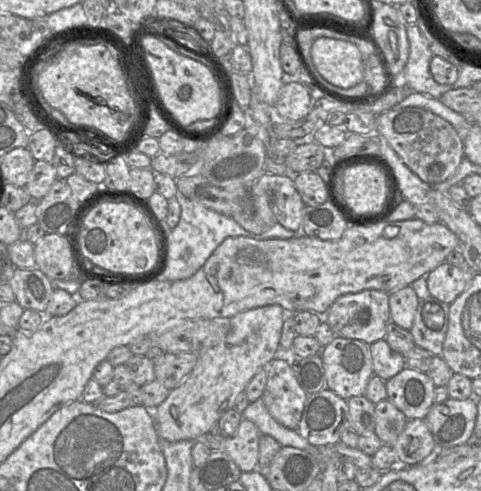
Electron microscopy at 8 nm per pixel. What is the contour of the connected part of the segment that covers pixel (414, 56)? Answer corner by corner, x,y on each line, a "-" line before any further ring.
417,23
407,24
406,30
410,52
398,80
406,84
411,91
432,98
439,98
444,93
454,89
454,86
437,83
430,73
430,61
433,54

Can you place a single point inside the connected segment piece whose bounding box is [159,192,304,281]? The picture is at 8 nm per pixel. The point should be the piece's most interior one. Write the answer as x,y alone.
200,230

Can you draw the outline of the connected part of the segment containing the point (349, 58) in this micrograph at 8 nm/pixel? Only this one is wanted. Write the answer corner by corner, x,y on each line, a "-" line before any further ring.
317,38
311,58
318,74
331,85
347,89
364,82
362,55
357,46
337,38

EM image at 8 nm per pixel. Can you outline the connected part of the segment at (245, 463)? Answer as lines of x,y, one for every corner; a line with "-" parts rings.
242,419
237,432
226,438
226,452
241,472
250,472
258,468
259,439
263,435
256,425

